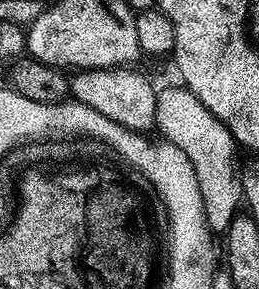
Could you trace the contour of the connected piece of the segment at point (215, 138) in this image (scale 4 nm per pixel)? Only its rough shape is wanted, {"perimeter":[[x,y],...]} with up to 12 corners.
{"perimeter":[[185,87],[157,92],[155,121],[194,167],[208,230],[243,204],[238,144]]}

